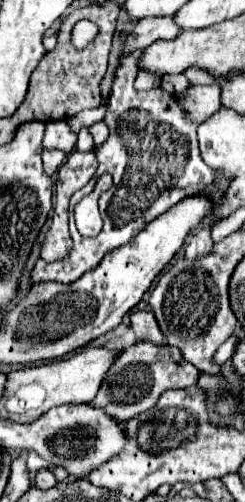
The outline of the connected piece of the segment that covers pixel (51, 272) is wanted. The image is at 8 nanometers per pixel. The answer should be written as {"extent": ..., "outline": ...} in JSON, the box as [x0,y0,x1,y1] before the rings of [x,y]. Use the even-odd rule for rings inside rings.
{"extent":[31,53,215,283],"outline":[[[129,53],[127,57],[119,59],[117,71],[115,71],[115,81],[113,81],[113,91],[111,97],[107,101],[107,115],[105,115],[105,123],[111,131],[107,143],[97,151],[97,159],[99,159],[99,169],[95,173],[95,177],[77,193],[73,193],[71,197],[71,215],[69,215],[69,233],[73,239],[73,249],[71,253],[55,263],[45,263],[43,259],[39,259],[31,271],[31,281],[39,283],[39,281],[57,281],[57,283],[73,283],[77,281],[85,271],[95,269],[99,265],[99,261],[113,249],[129,243],[139,231],[143,231],[149,221],[153,221],[155,217],[159,217],[163,211],[171,209],[173,205],[177,205],[181,199],[185,199],[187,195],[197,195],[201,193],[205,187],[209,187],[215,179],[215,171],[211,167],[205,165],[205,161],[201,159],[199,153],[199,143],[197,143],[197,125],[191,125],[185,117],[183,111],[179,109],[179,103],[175,97],[167,95],[163,89],[149,89],[149,91],[137,91],[133,87],[135,81],[135,61],[139,59],[139,53]],[[109,173],[113,177],[113,187],[107,189],[101,197],[99,197],[99,211],[103,217],[103,229],[99,235],[95,237],[81,237],[81,233],[75,227],[75,219],[73,219],[73,207],[79,203],[79,199],[83,199],[85,195],[89,195],[95,189],[97,179]]]}

